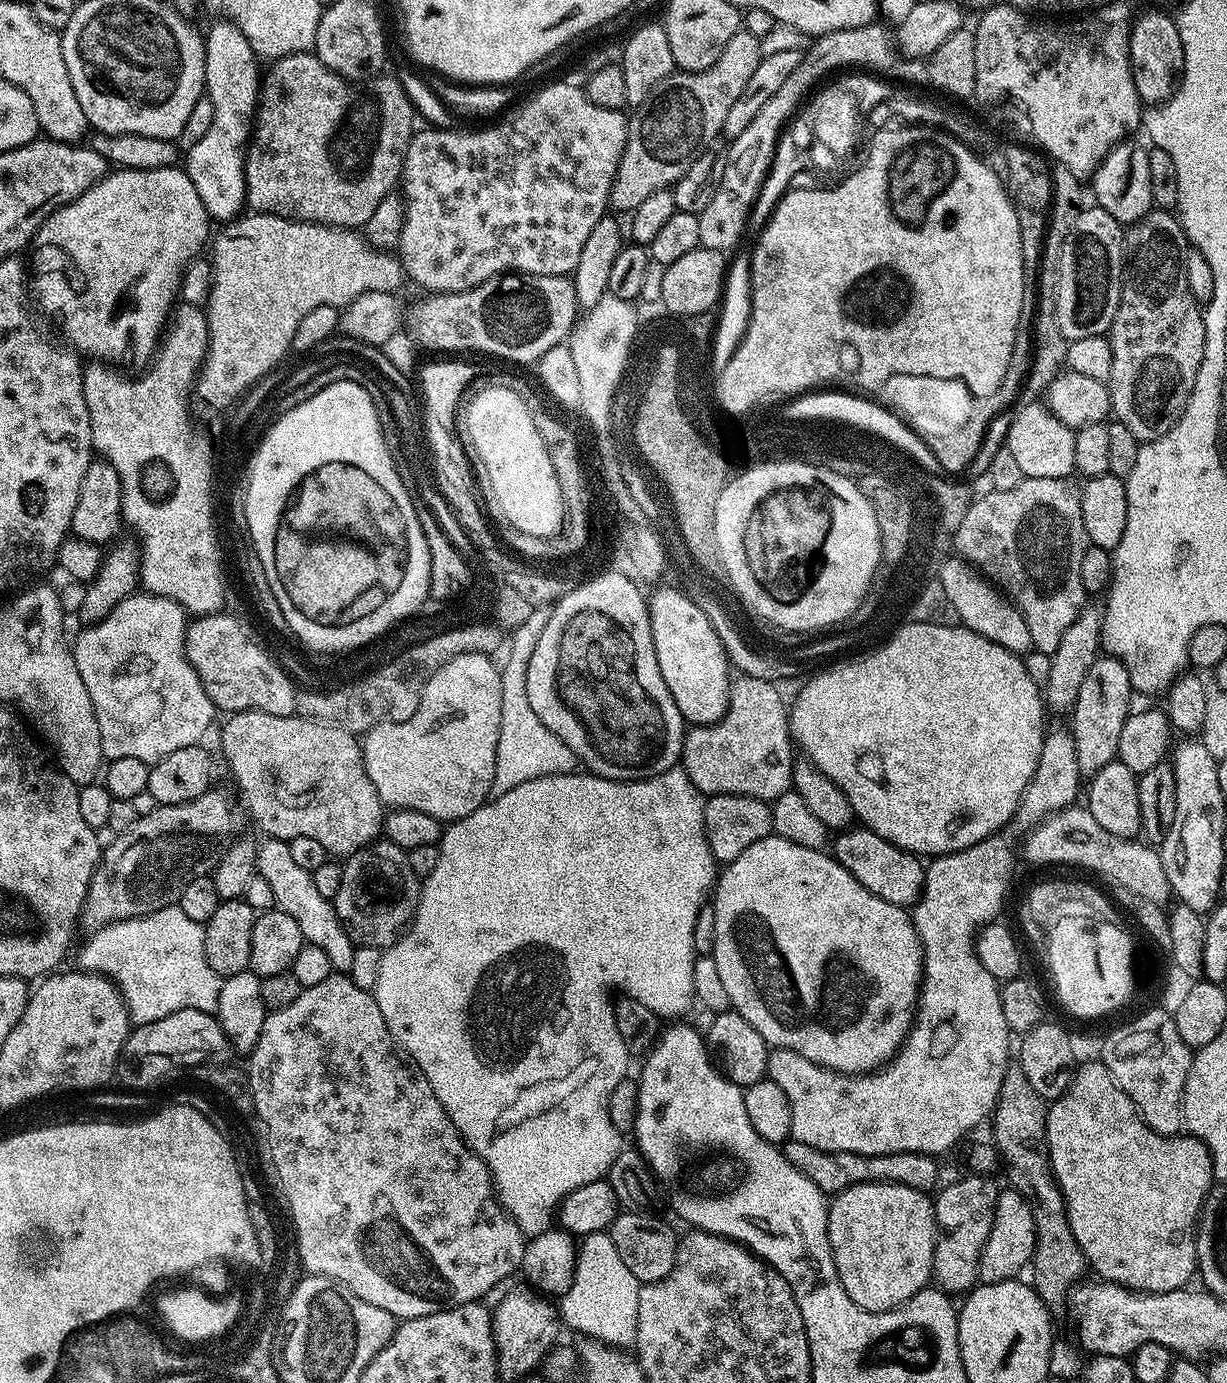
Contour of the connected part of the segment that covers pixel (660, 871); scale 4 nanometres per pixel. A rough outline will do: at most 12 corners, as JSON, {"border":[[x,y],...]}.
{"border":[[703,792],[443,829],[374,995],[521,1232],[693,1003]]}

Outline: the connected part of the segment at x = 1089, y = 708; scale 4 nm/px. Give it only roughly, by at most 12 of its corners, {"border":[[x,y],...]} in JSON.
{"border":[[1097,655],[1070,713],[1081,777],[1116,759],[1134,697],[1120,660]]}

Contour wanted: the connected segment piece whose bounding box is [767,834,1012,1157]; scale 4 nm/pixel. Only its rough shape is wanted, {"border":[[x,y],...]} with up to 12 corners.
{"border":[[1012,844],[927,861],[912,1026],[887,1064],[772,1048],[791,1139],[939,1157],[1010,1063],[978,962]]}

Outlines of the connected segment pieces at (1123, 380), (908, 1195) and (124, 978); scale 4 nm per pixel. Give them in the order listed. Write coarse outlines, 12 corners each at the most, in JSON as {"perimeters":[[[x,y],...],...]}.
{"perimeters":[[[1184,227],[1124,234],[1106,335],[1111,415],[1141,442],[1182,418],[1204,357]],[[855,1184],[828,1206],[838,1278],[862,1310],[933,1279],[933,1197]],[[169,906],[95,929],[79,967],[133,1025],[215,1013],[204,925]]]}

